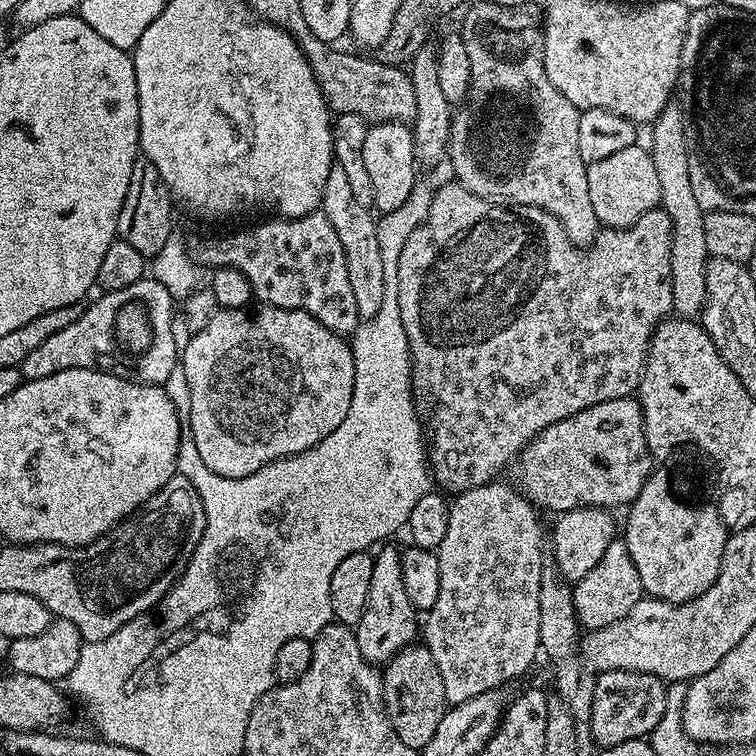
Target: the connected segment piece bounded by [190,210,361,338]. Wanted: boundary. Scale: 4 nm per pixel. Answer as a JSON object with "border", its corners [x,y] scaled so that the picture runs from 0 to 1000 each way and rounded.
{"border":[[[419,278],[388,291],[374,288],[345,291],[349,292],[336,298],[335,302],[317,302],[303,312],[280,312],[276,317],[265,317],[259,324],[254,323],[251,332],[259,349],[275,357],[294,352],[320,357],[320,362],[325,362],[331,373],[335,393],[345,403],[399,410],[421,421],[421,426],[426,426],[431,437],[444,439],[456,447],[464,446],[478,422],[463,380],[463,366],[458,358],[458,335],[452,331],[452,320],[447,320],[447,310],[442,310],[442,299],[437,299],[437,288],[431,288],[427,279]]]}

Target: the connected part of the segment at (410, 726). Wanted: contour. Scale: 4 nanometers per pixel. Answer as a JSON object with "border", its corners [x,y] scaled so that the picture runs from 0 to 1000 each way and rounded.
{"border":[[[550,849],[532,858],[520,873],[515,873],[505,884],[508,906],[508,938],[519,956],[521,971],[537,981],[537,987],[552,992],[563,987],[569,976],[574,976],[574,966],[579,966],[579,955],[585,955],[593,925],[590,913],[585,913],[585,897],[579,892],[579,881],[560,851]]]}

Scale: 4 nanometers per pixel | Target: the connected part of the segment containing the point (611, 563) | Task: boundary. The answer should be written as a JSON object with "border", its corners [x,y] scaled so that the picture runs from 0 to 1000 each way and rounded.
{"border":[[[816,712],[802,722],[802,733],[791,742],[791,749],[775,759],[775,765],[761,769],[757,779],[762,819],[769,832],[782,833],[807,828],[807,823],[817,823],[817,817],[828,817],[839,796],[844,796],[853,787],[849,765],[844,765],[844,753],[839,750],[839,738],[833,738],[833,728],[824,713]]]}

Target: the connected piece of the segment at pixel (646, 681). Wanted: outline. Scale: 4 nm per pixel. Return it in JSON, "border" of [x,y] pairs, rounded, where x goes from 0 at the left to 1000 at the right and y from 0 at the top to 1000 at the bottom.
{"border":[[[833,886],[792,890],[786,907],[786,944],[780,944],[783,980],[790,991],[861,975],[865,960],[876,955],[882,922],[880,901],[872,899],[865,892]]]}

